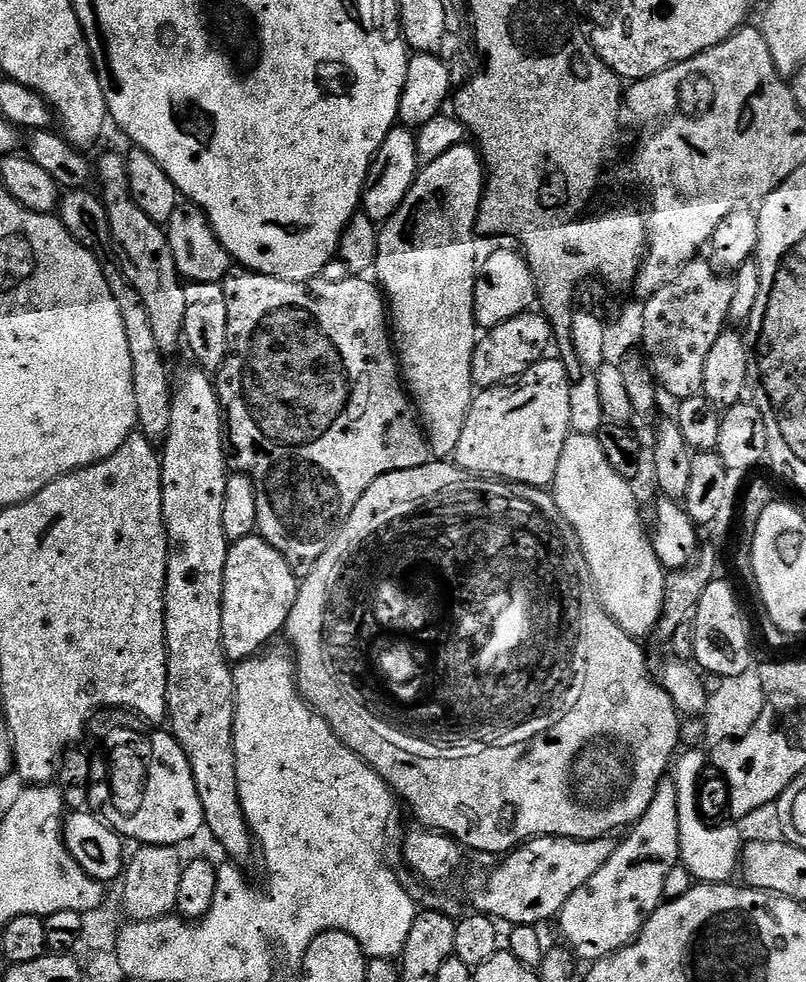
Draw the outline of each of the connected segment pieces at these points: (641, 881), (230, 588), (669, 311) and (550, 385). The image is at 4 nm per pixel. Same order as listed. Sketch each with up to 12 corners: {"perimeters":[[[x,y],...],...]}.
{"perimeters":[[[678,790],[650,810],[560,911],[581,961],[632,943],[680,864]],[[258,534],[231,541],[223,650],[251,659],[285,631],[298,577]],[[697,258],[643,301],[642,351],[676,402],[729,323],[734,286]],[[559,358],[477,391],[454,457],[547,489],[571,426]]]}

